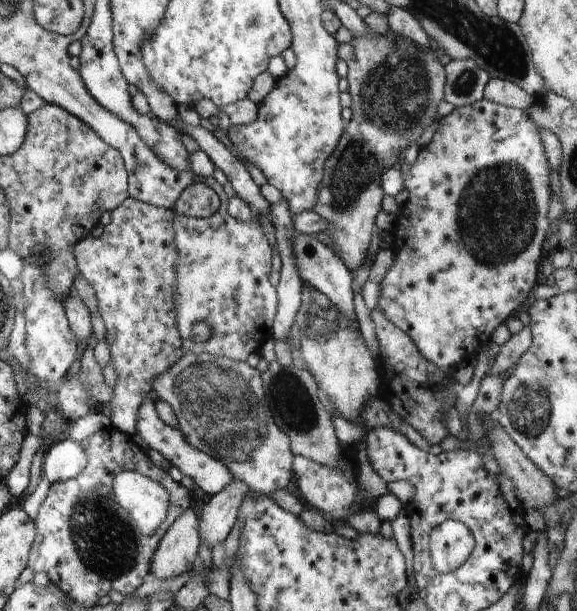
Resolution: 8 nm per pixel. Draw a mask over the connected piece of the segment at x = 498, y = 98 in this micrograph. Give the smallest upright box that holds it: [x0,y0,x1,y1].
[483,78,534,112]

